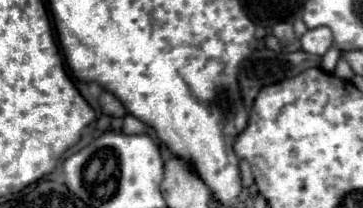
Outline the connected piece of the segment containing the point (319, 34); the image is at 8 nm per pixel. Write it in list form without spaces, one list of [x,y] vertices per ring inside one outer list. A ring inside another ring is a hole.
[[[317,27],[317,29],[309,29],[303,37],[301,37],[301,45],[303,51],[313,53],[313,55],[325,55],[327,49],[333,45],[333,35],[329,27]]]

